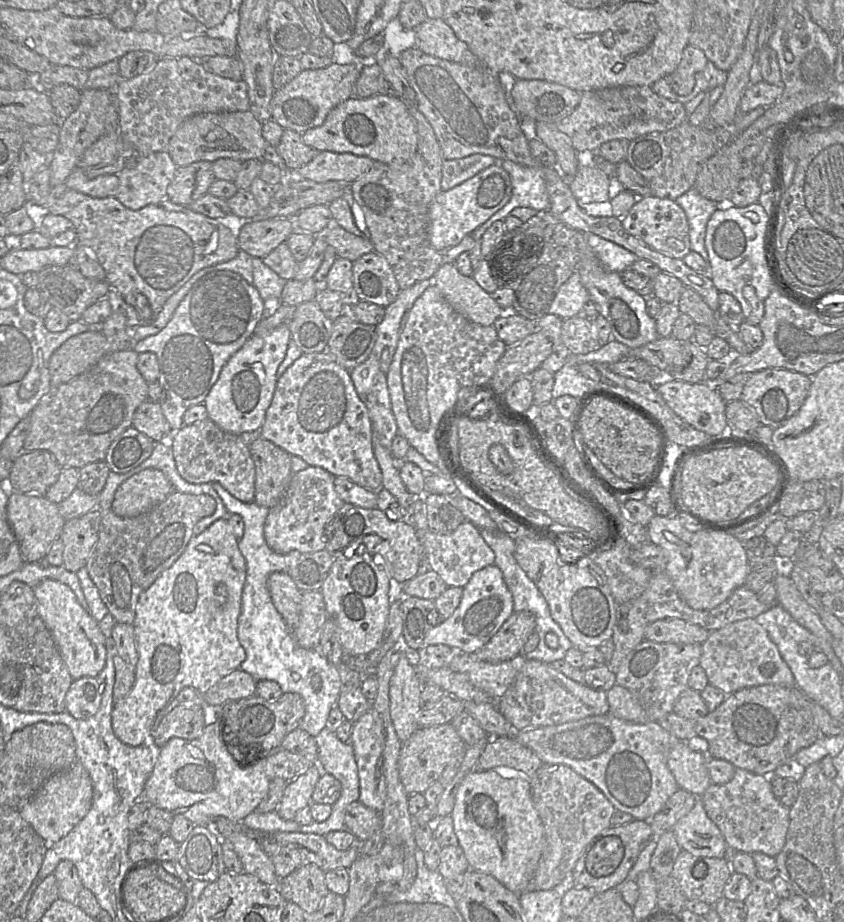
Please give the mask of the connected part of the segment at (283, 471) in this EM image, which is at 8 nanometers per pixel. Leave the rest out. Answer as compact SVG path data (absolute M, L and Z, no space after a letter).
M259 437L249 445L255 465L254 502L260 506L276 506L290 482L291 455L272 442Z

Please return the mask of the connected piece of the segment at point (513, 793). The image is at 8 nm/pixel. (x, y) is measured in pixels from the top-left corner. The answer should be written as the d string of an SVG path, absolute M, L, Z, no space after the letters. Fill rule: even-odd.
M506 766L469 772L457 790L451 816L470 869L493 876L518 895L531 892L528 884L544 851L545 833L525 773Z

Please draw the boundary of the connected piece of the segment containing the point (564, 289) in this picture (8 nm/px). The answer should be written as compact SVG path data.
M576 270L557 291L548 314L556 315L565 320L580 315L588 301L591 301L590 295L583 286L580 274Z

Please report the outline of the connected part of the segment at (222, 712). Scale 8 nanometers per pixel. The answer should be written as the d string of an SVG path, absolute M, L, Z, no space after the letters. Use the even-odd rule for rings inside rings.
M293 692L283 693L274 701L267 701L258 695L226 702L215 709L219 719L222 741L231 754L244 762L252 762L257 754L271 753L280 748L283 738L300 727L306 707L303 698Z

